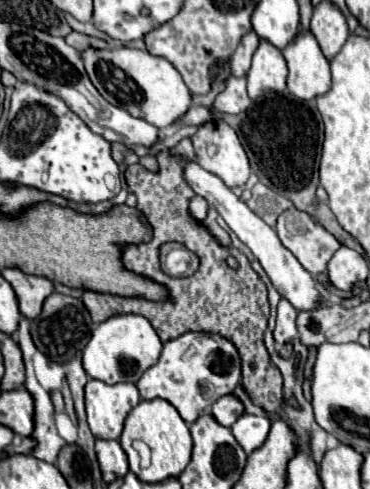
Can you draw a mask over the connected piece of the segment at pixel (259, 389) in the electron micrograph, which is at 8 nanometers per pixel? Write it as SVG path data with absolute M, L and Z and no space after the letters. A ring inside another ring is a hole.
M183 138L177 146L161 150L159 152L159 172L149 172L141 164L133 164L125 172L125 180L129 184L129 190L137 196L137 208L145 214L147 222L153 226L153 240L149 244L139 246L127 246L123 250L123 262L129 268L139 268L139 274L153 278L155 282L161 282L169 288L171 300L167 302L149 302L143 298L121 298L111 294L99 294L99 292L83 292L83 304L89 310L93 322L105 322L107 318L115 314L141 314L145 316L151 326L157 330L159 338L163 342L173 340L189 330L199 332L213 332L221 334L223 338L231 340L243 360L243 386L249 392L251 400L265 408L267 412L279 410L283 404L283 380L279 370L269 362L267 350L263 346L263 332L267 328L269 320L269 302L267 302L267 288L261 282L261 278L251 268L249 260L243 252L235 248L223 248L209 230L189 216L189 200L195 196L193 188L185 180L185 160L183 158L195 158L191 138ZM165 242L179 242L187 250L199 256L199 270L193 276L187 278L171 278L161 270L159 264L159 248ZM233 254L239 262L239 268L233 270L227 266L225 258Z

